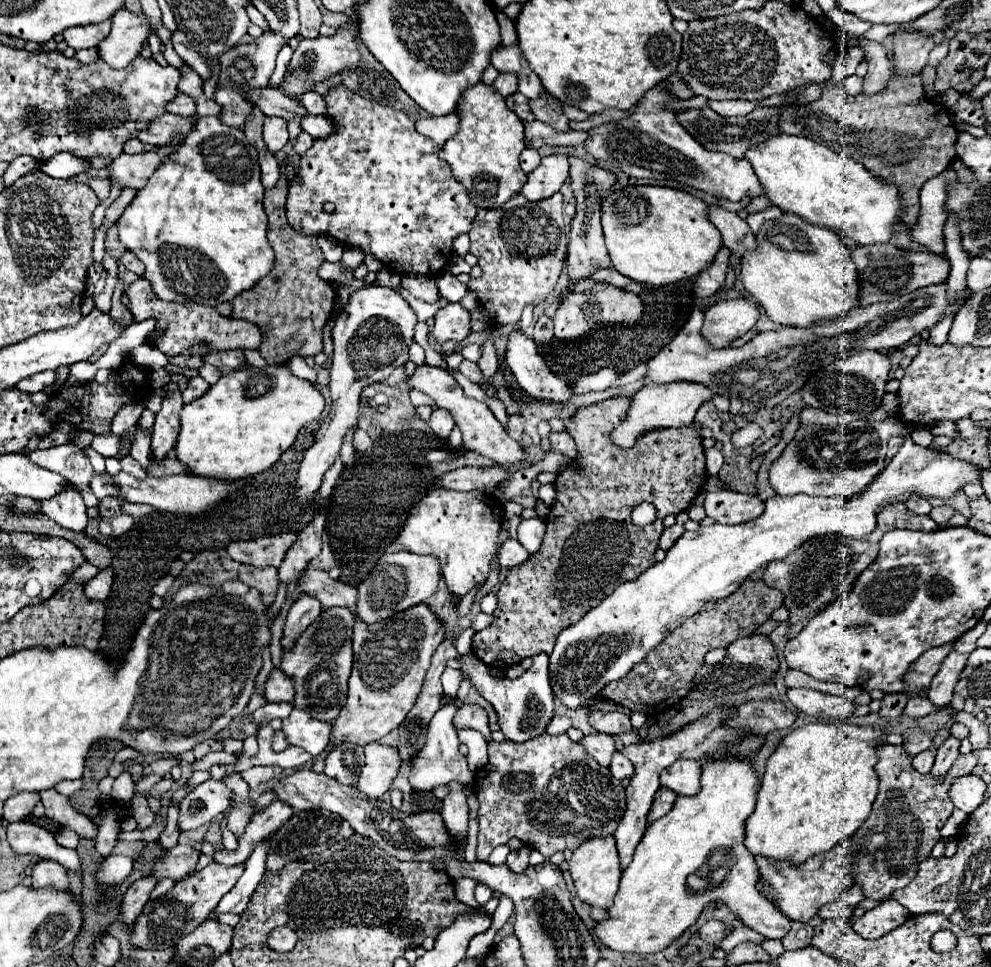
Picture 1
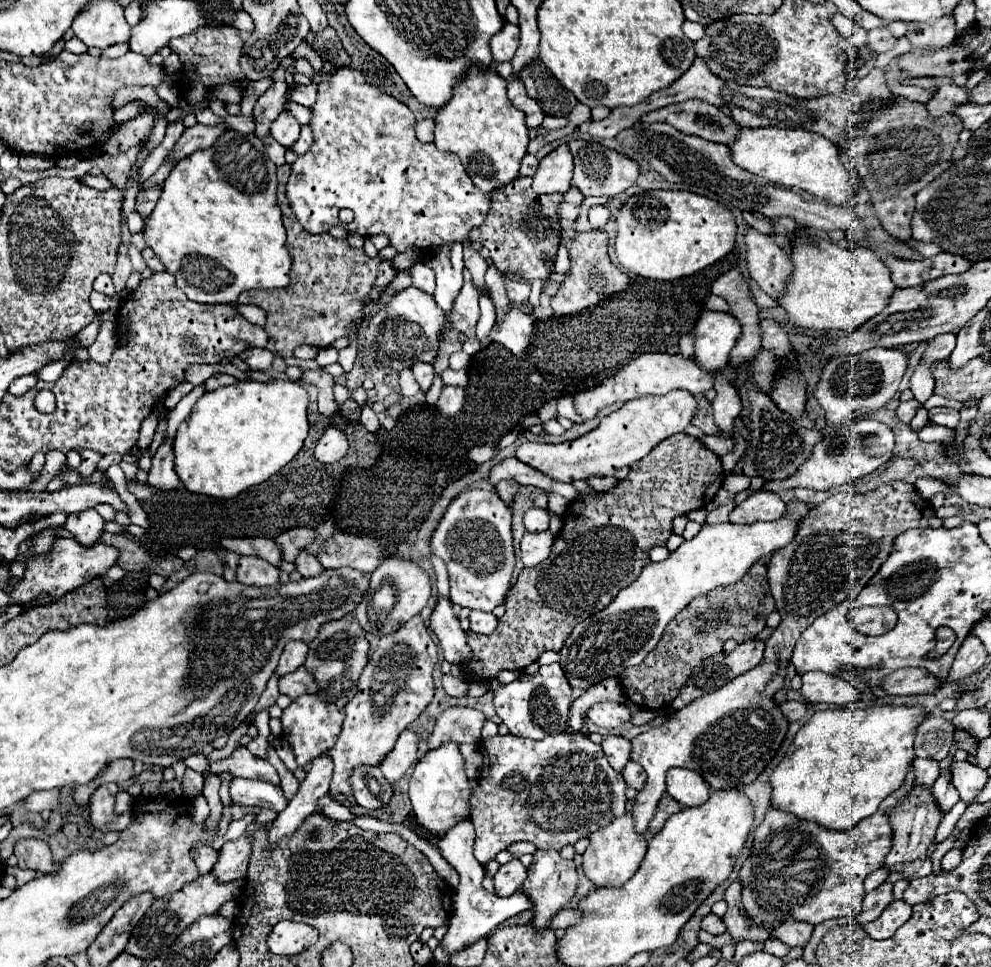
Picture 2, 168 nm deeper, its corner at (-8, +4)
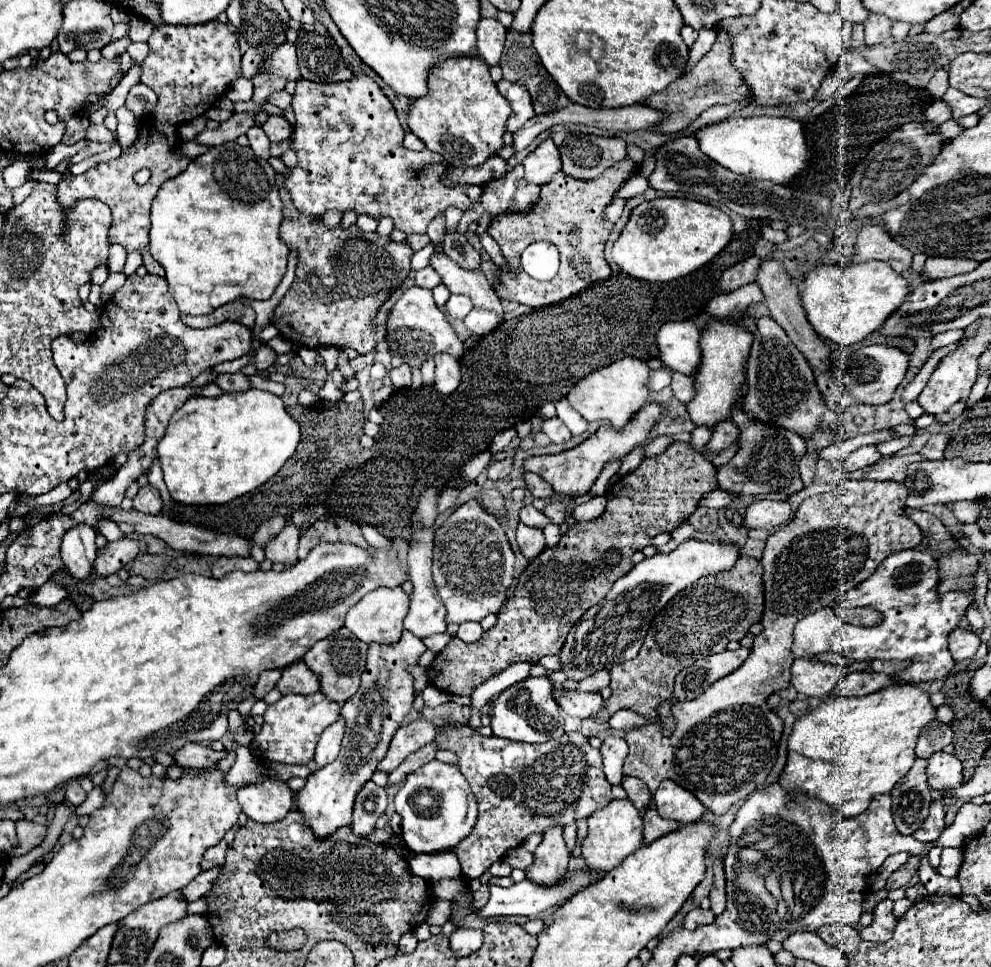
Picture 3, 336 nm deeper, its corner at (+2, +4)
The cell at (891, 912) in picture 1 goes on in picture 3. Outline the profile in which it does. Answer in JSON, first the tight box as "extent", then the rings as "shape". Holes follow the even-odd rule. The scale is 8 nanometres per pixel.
{"extent":[860,899,896,943],"shape":[[[884,899],[874,909],[874,921],[868,927],[860,929],[860,937],[866,941],[884,943],[892,937],[894,927],[896,927],[896,917],[892,913],[892,901]]]}

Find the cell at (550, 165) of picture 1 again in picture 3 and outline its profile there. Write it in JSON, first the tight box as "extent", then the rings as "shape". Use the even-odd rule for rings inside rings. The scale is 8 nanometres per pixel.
{"extent":[524,139,562,185],"shape":[[[546,139],[538,145],[536,151],[532,151],[524,159],[524,169],[526,169],[526,181],[534,185],[544,185],[552,181],[552,177],[562,169],[560,163],[560,153],[554,145],[552,139]]]}

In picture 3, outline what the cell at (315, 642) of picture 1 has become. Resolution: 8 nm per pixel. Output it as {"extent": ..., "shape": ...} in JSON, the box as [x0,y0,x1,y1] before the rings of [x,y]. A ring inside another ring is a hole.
{"extent":[302,627,368,703],"shape":[[[340,627],[338,633],[332,633],[332,637],[318,641],[312,649],[308,649],[308,653],[302,657],[302,661],[308,665],[308,669],[312,673],[318,675],[320,691],[330,701],[344,703],[358,691],[360,675],[362,675],[364,663],[366,663],[366,651],[368,651],[368,645],[364,641],[352,637],[352,633],[348,633],[346,627]]]}

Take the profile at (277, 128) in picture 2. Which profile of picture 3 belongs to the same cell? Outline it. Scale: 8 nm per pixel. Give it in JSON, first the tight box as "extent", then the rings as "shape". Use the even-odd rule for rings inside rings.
{"extent":[262,115,292,141],"shape":[[[270,115],[268,121],[262,125],[262,129],[270,141],[284,141],[292,133],[292,125],[286,121],[284,115]]]}

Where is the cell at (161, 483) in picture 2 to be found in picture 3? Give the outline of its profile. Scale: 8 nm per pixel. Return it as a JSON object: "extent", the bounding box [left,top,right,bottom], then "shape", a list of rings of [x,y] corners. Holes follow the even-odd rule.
{"extent":[132,485,162,515],"shape":[[[144,485],[138,495],[132,499],[134,501],[134,509],[142,511],[142,513],[150,513],[150,515],[158,515],[162,509],[162,499],[160,499],[160,491],[152,485]]]}

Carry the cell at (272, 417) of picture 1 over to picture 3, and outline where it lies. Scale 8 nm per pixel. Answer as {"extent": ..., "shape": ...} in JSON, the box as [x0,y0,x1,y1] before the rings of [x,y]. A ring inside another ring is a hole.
{"extent":[158,389,300,505],"shape":[[[248,389],[238,393],[222,393],[220,397],[192,397],[180,407],[168,423],[166,435],[158,445],[158,457],[164,471],[164,481],[174,501],[184,505],[222,505],[240,495],[246,495],[266,483],[292,457],[300,443],[300,427],[286,413],[282,397]]]}

